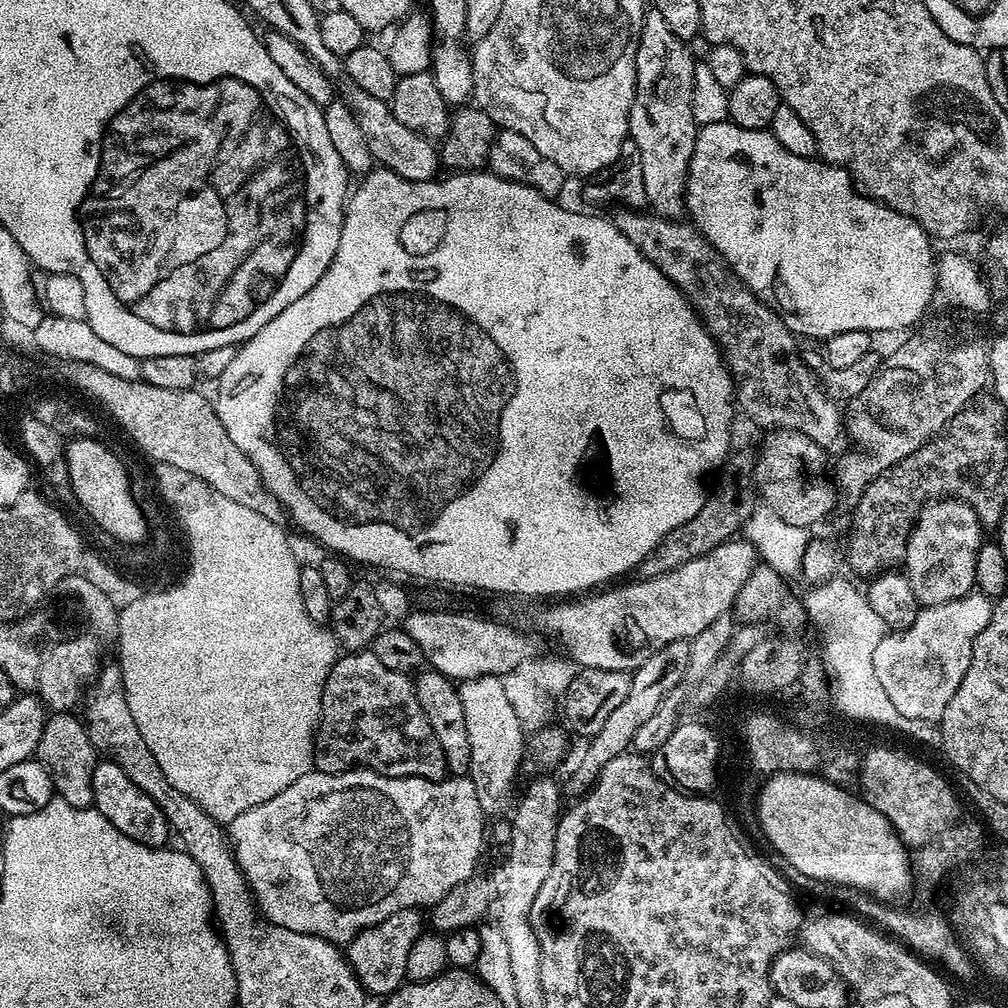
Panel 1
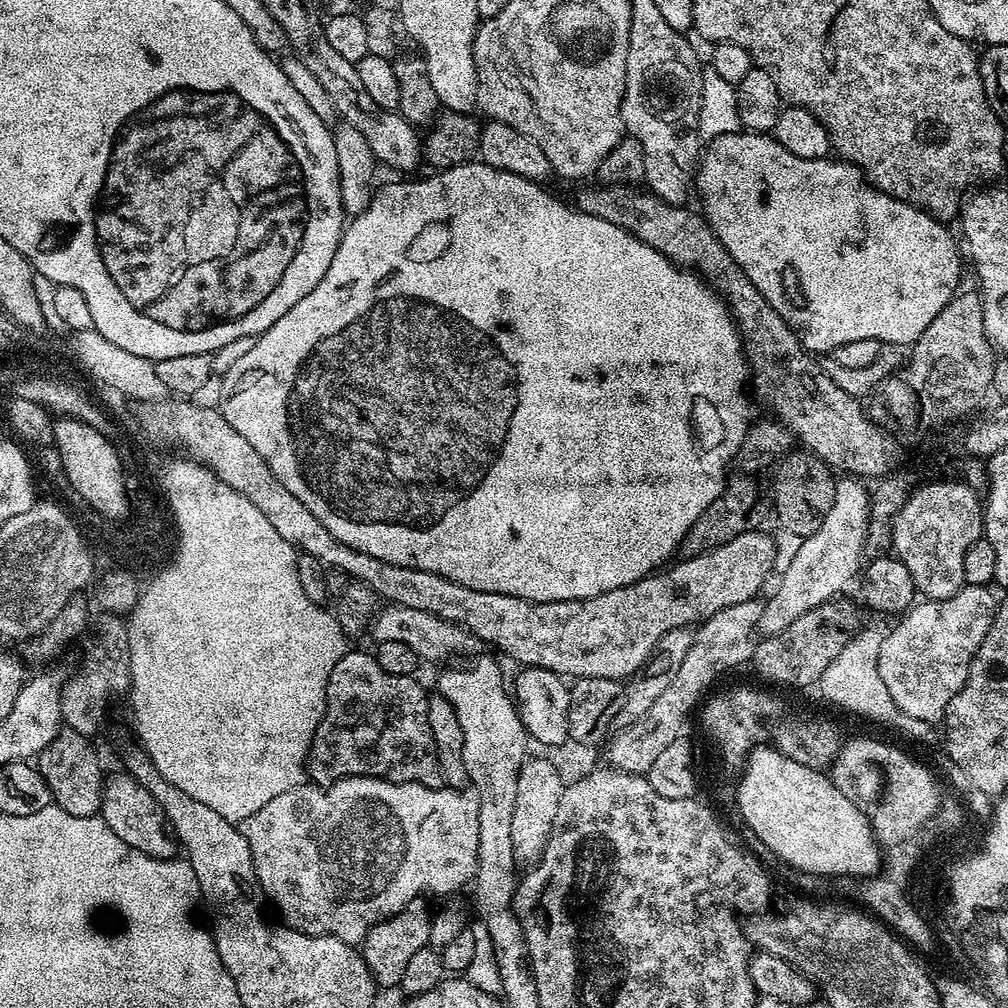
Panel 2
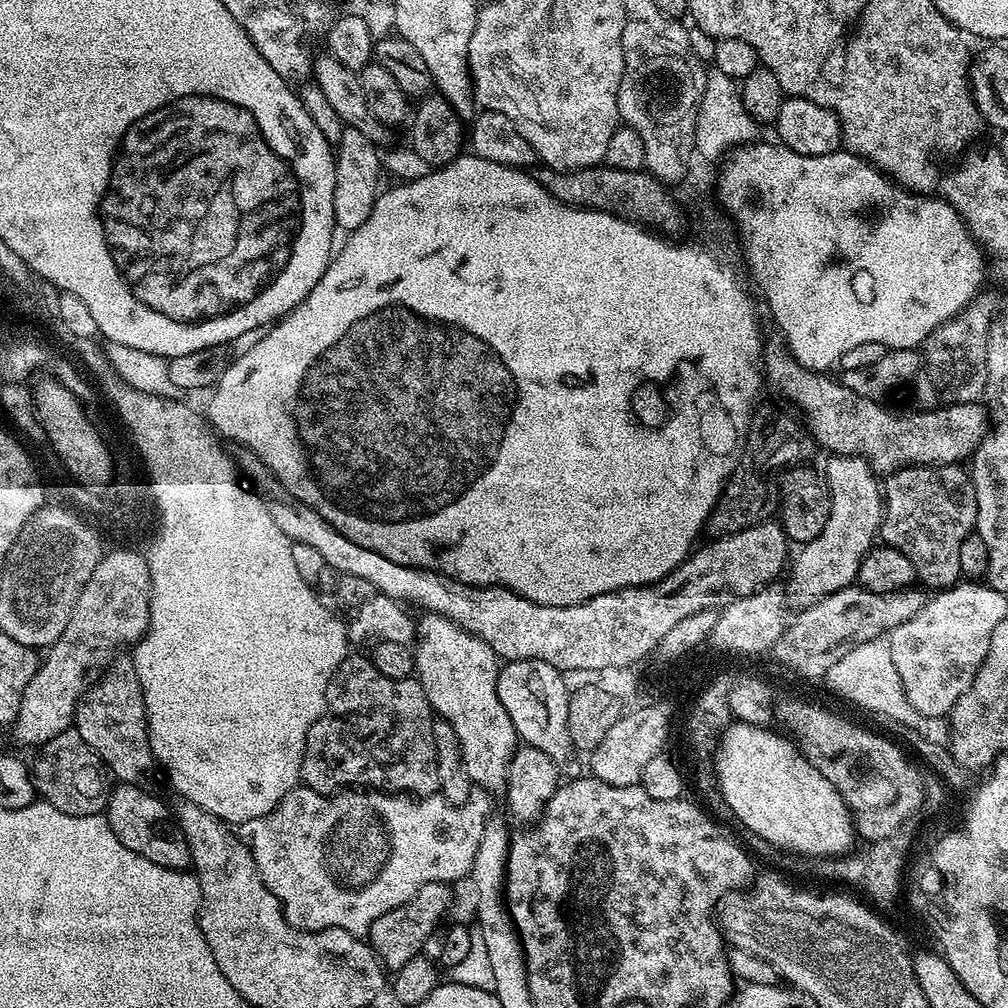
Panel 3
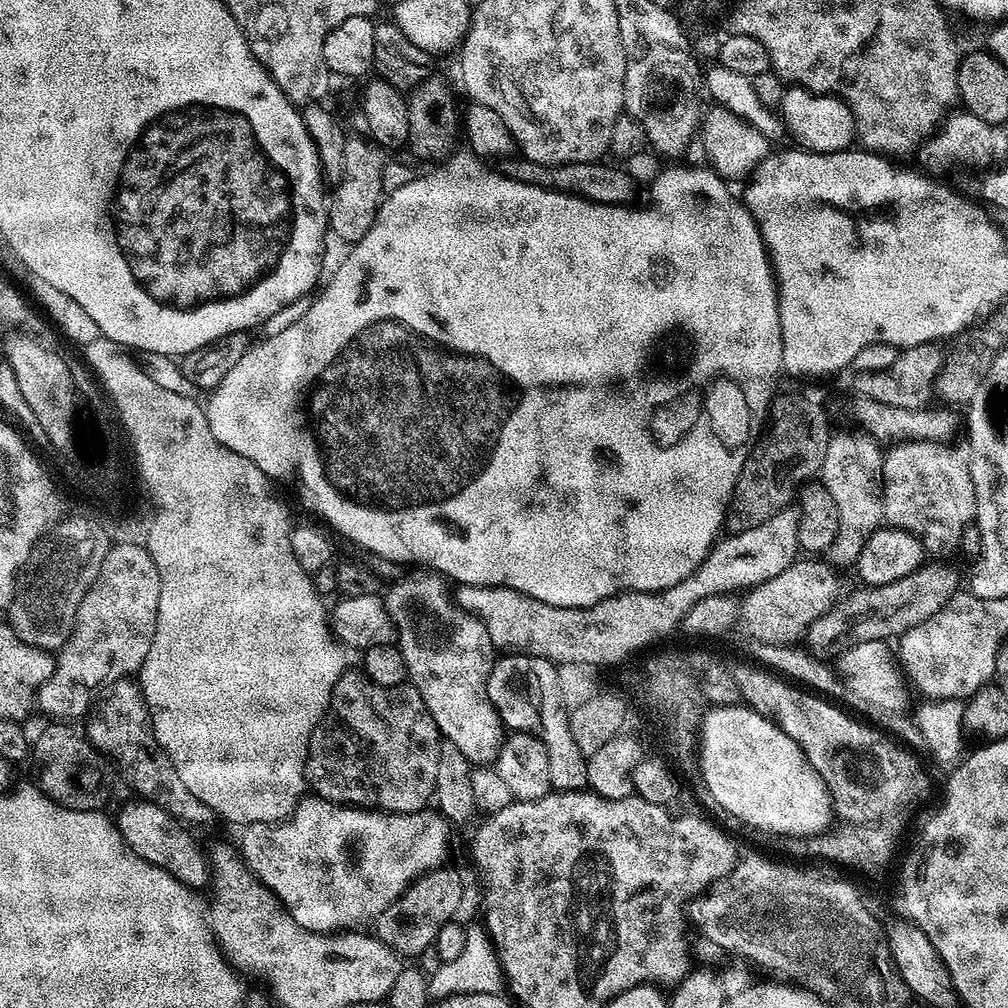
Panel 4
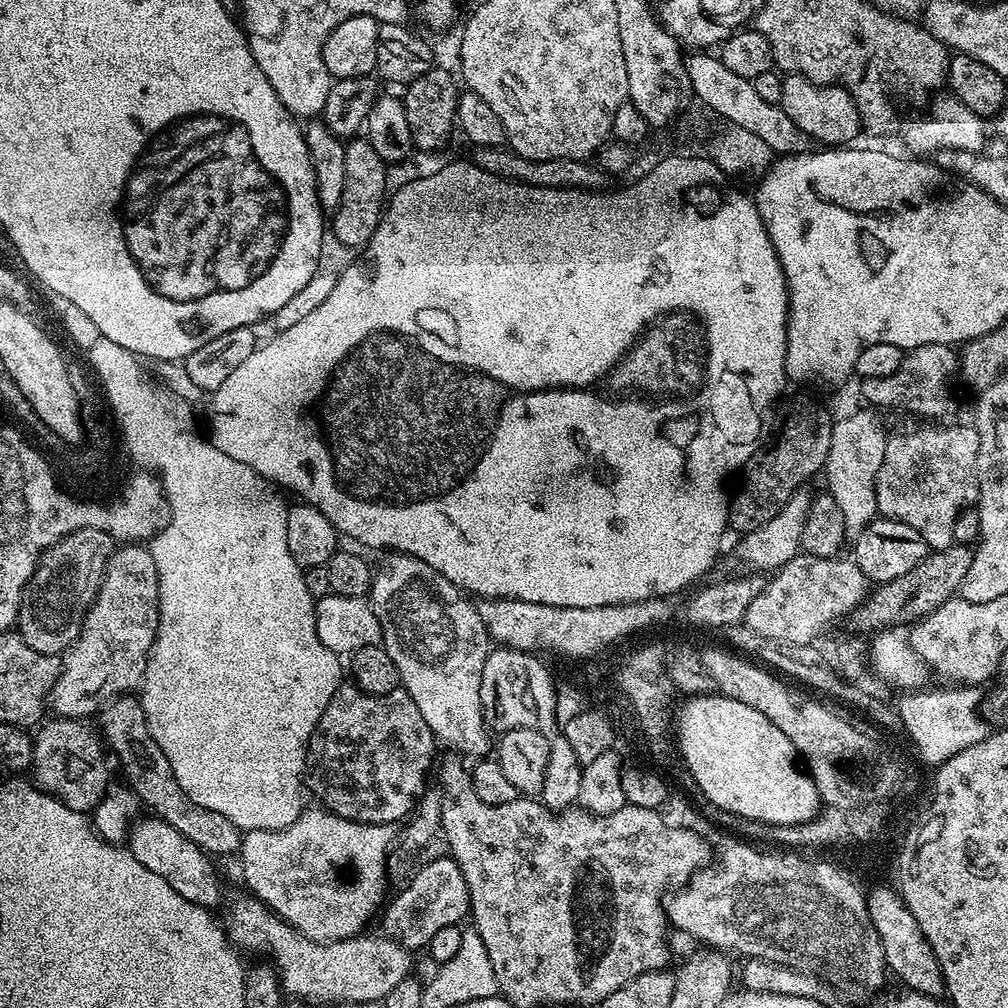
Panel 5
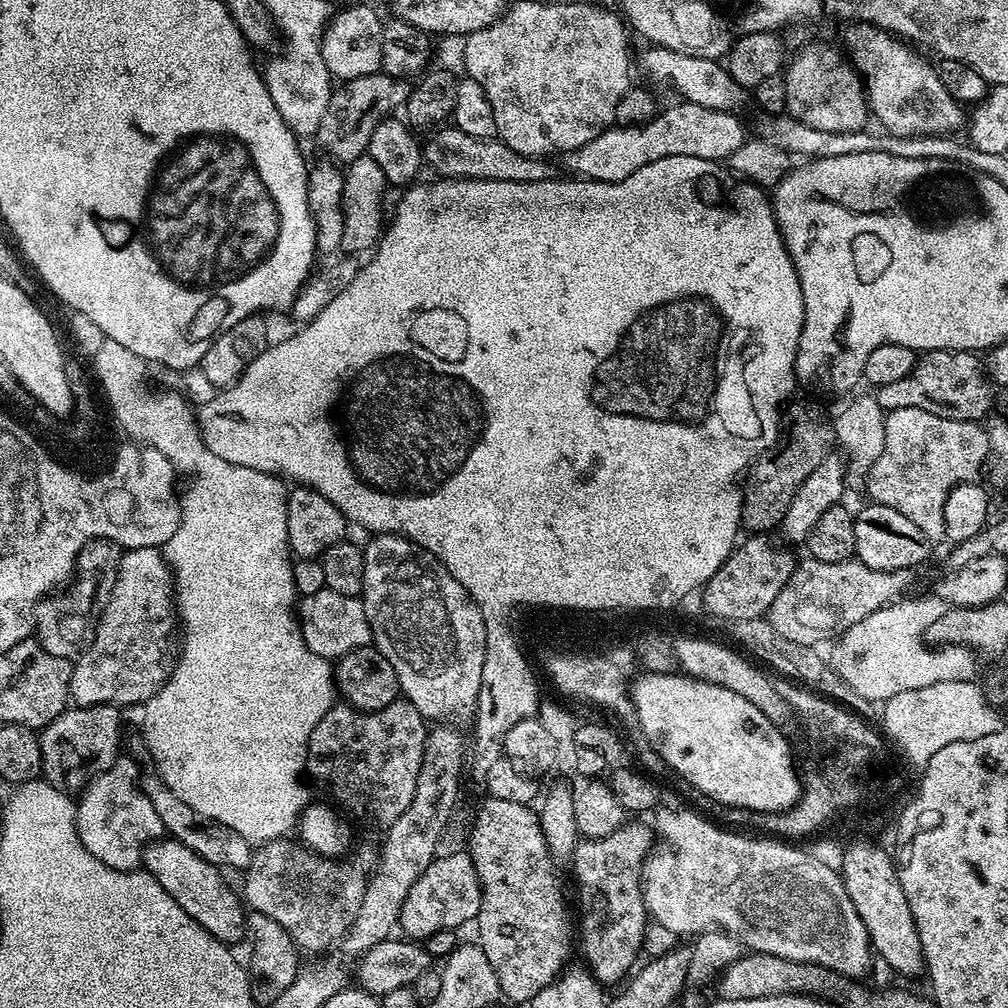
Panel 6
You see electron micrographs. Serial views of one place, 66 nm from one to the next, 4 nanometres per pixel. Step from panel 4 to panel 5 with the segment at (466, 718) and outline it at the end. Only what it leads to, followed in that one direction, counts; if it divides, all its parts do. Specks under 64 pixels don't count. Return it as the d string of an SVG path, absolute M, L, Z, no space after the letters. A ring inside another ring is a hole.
M388 554L384 561L381 562L380 568L378 564L378 571L372 577L372 590L370 593L370 603L372 609L374 610L374 614L378 618L378 622L380 623L380 630L382 633L382 646L387 652L390 654L390 658L394 658L394 664L398 666L398 674L400 675L400 683L404 687L406 691L410 694L410 698L414 698L414 703L418 706L418 710L422 710L422 718L426 718L426 726L430 726L430 730L436 735L437 741L441 745L449 744L452 747L452 750L455 750L457 753L463 754L465 757L472 756L471 758L484 758L489 755L488 752L488 728L484 725L484 715L486 716L486 709L484 707L484 703L482 702L482 698L480 697L480 691L482 690L482 686L484 683L484 667L486 666L486 658L488 657L490 651L490 637L488 631L486 630L486 626L482 622L482 618L480 617L480 609L477 607L475 603L471 604L469 597L465 595L461 589L457 588L455 584L451 584L445 576L441 574L438 570L434 570L434 566L430 566L426 562L422 562L418 558L414 558L413 556L406 556L403 554Z

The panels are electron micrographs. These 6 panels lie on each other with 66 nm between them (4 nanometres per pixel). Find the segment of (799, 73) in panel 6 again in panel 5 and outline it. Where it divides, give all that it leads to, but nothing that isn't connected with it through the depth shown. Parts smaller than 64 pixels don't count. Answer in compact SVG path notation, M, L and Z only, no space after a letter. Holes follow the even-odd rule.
M791 74L783 77L782 98L779 105L790 116L790 122L798 126L812 141L820 146L848 146L862 132L858 106L852 101L848 89L843 86L815 84L805 76Z

